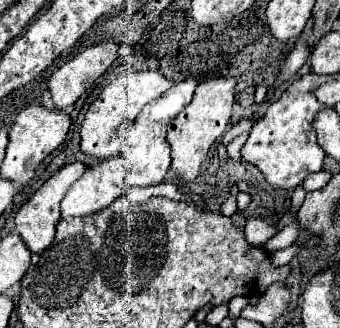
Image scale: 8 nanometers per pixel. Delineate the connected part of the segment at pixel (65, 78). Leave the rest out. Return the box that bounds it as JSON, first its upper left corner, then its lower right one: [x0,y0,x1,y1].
[48,41,118,111]

